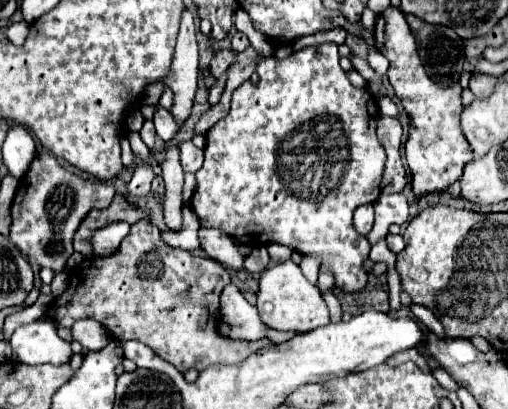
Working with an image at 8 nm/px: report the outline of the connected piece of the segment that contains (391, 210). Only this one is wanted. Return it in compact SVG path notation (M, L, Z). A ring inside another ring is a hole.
M402 193L388 194L380 196L374 202L376 210L376 222L372 232L366 236L370 246L374 246L378 240L386 238L390 224L404 224L408 222L408 200Z

